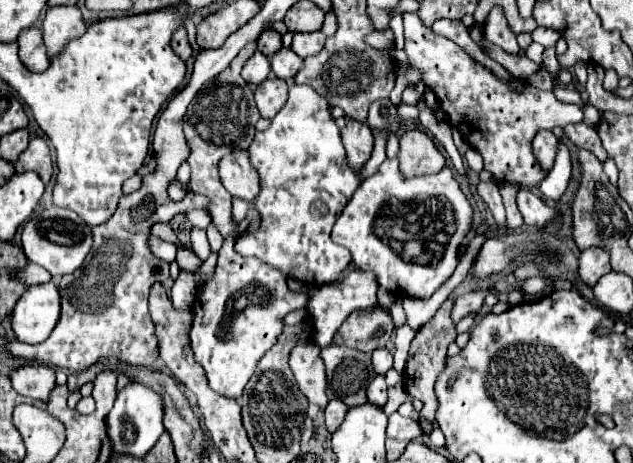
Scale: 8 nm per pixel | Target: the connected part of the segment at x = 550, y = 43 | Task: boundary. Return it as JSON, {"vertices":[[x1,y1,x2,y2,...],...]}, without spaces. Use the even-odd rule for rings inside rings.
{"vertices":[[538,27,534,33,532,33,534,41,540,43,542,47,554,47,556,41,560,39,560,33,554,31,554,29,546,29,546,27]]}

